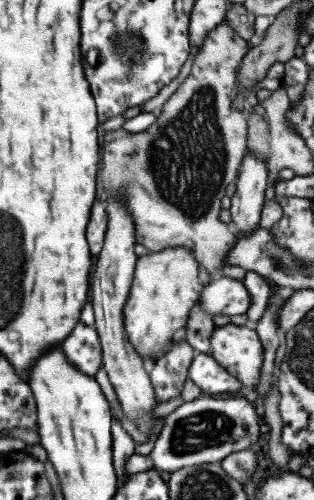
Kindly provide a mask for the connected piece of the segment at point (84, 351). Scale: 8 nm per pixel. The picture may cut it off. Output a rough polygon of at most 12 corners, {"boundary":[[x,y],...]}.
{"boundary":[[79,321],[61,346],[68,361],[92,377],[102,366],[94,327]]}

